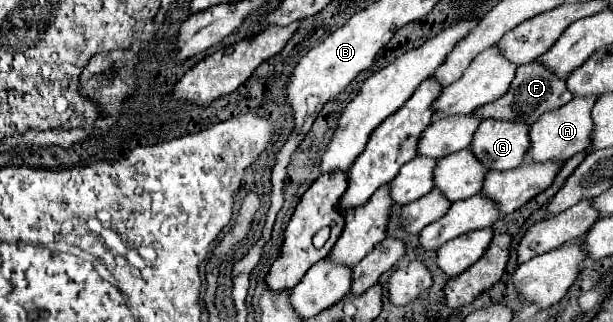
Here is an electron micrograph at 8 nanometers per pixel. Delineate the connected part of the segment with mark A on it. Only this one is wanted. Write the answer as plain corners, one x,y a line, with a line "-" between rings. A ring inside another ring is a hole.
597,96
573,98
567,106
561,106
557,110
543,114
543,118
539,118
539,122
535,122
529,132
529,136
531,136
529,158
535,162
545,162
551,158
569,160
577,152
583,152
591,144
591,138
595,132
595,124
591,118
591,110
593,110
595,102
597,102

